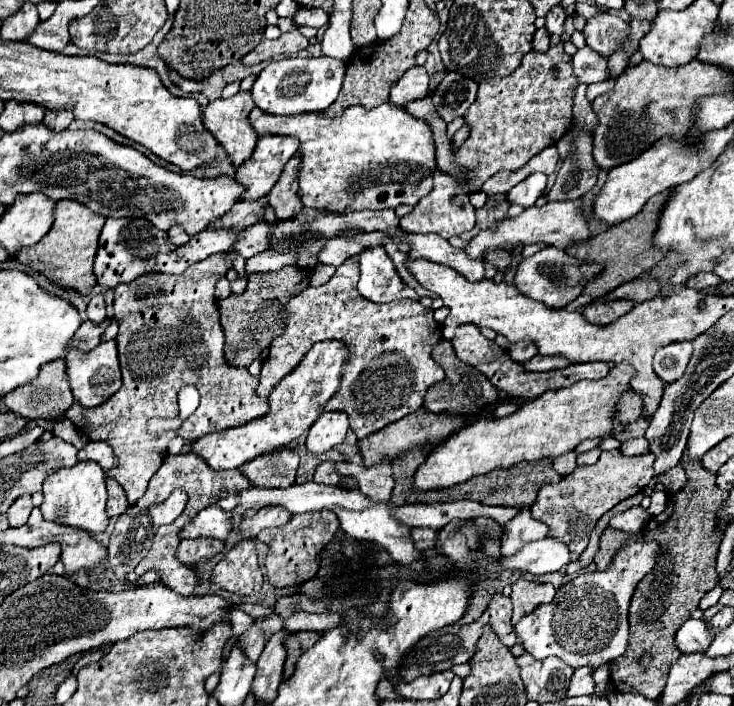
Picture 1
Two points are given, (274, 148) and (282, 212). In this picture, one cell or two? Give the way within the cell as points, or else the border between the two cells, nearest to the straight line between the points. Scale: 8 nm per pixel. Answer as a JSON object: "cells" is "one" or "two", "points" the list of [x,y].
{"cells":"two","points":[[267,196],[269,191],[277,184],[285,165],[292,158],[297,157]]}

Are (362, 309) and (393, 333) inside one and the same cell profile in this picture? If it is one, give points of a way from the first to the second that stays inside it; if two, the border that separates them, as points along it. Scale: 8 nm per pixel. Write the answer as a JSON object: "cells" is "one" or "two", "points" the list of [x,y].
{"cells":"one","points":[[377,323]]}

